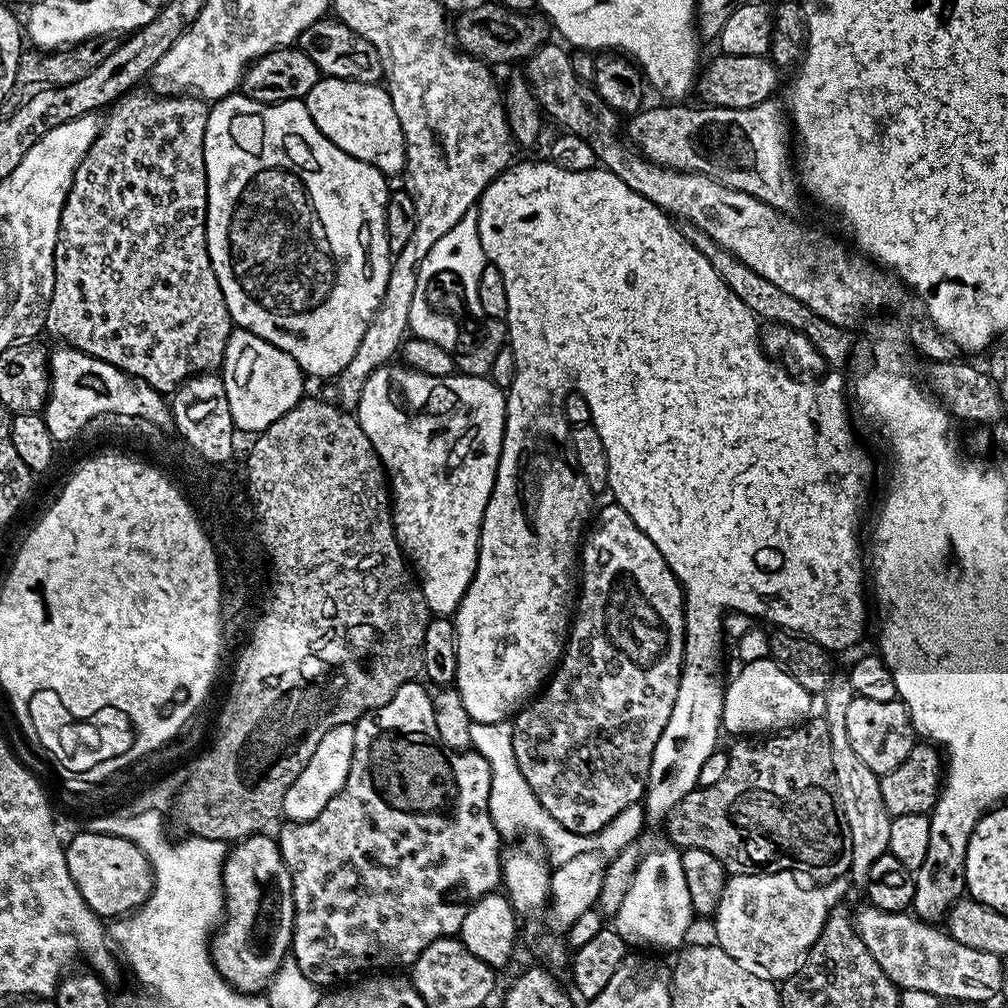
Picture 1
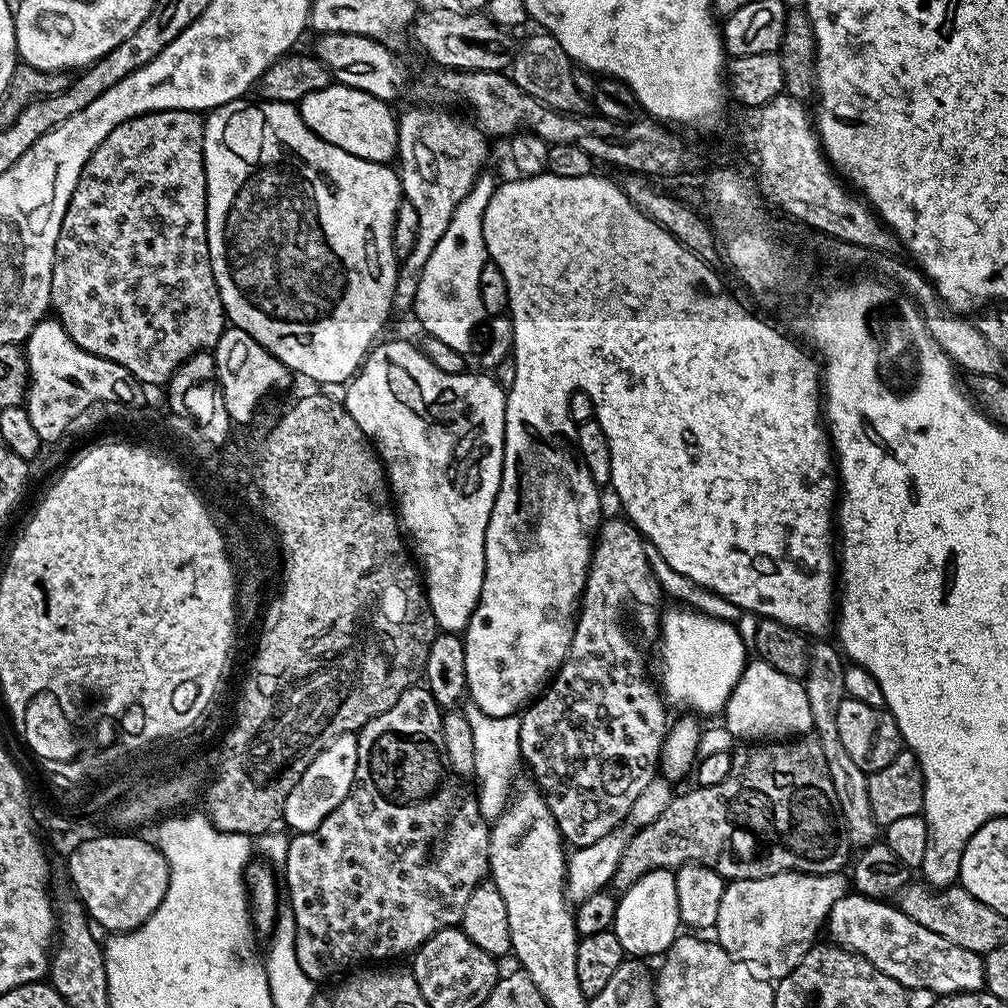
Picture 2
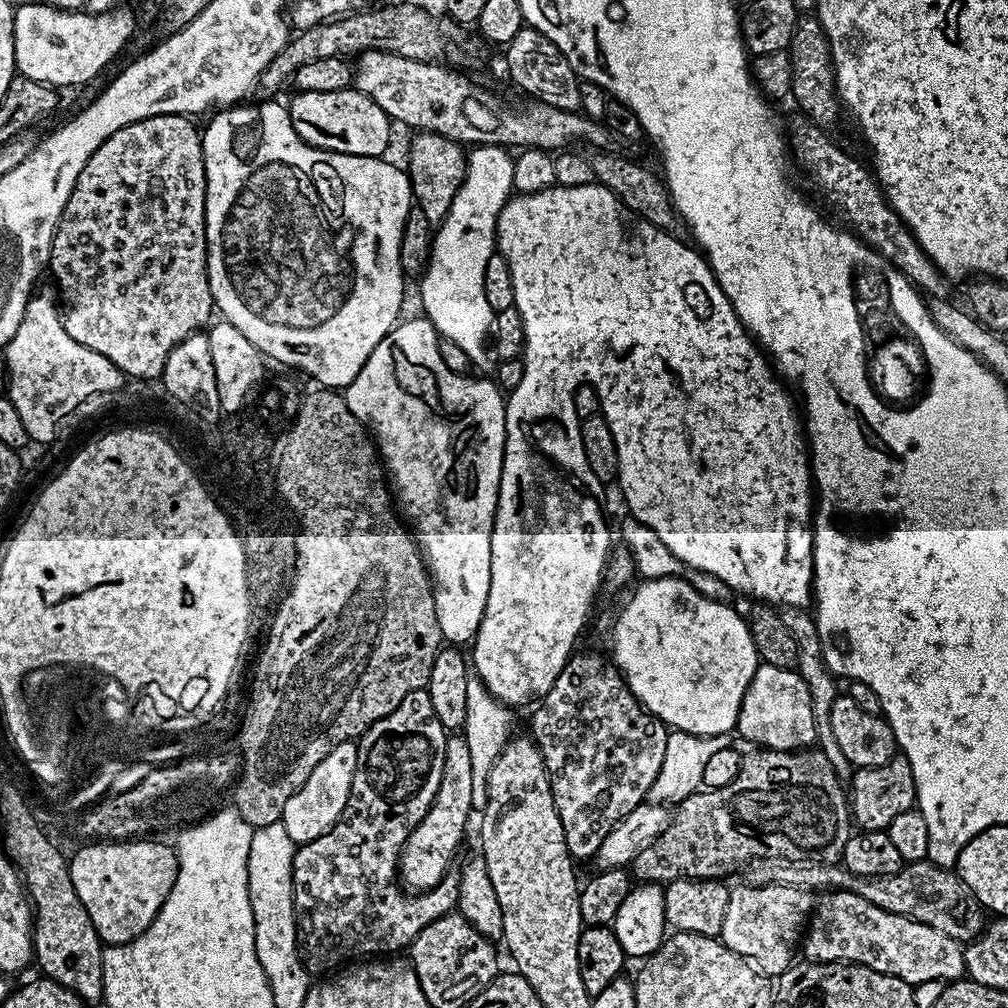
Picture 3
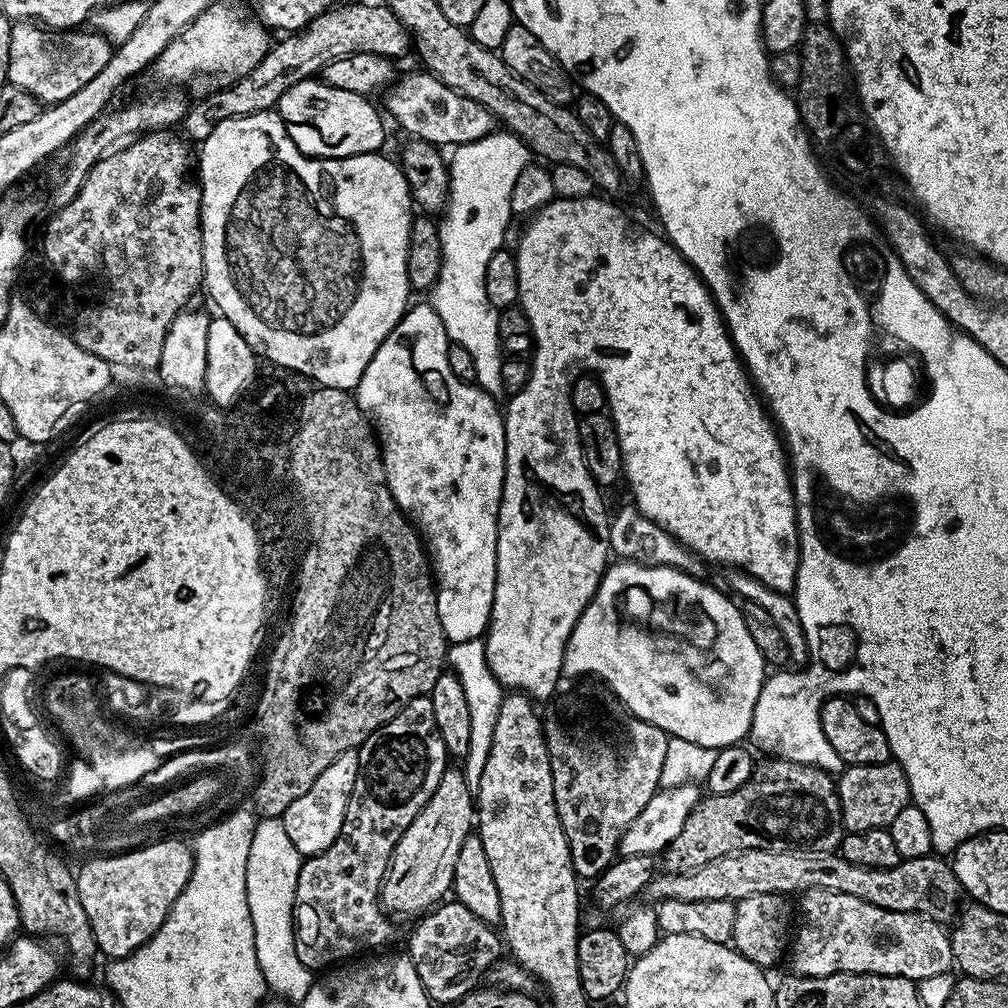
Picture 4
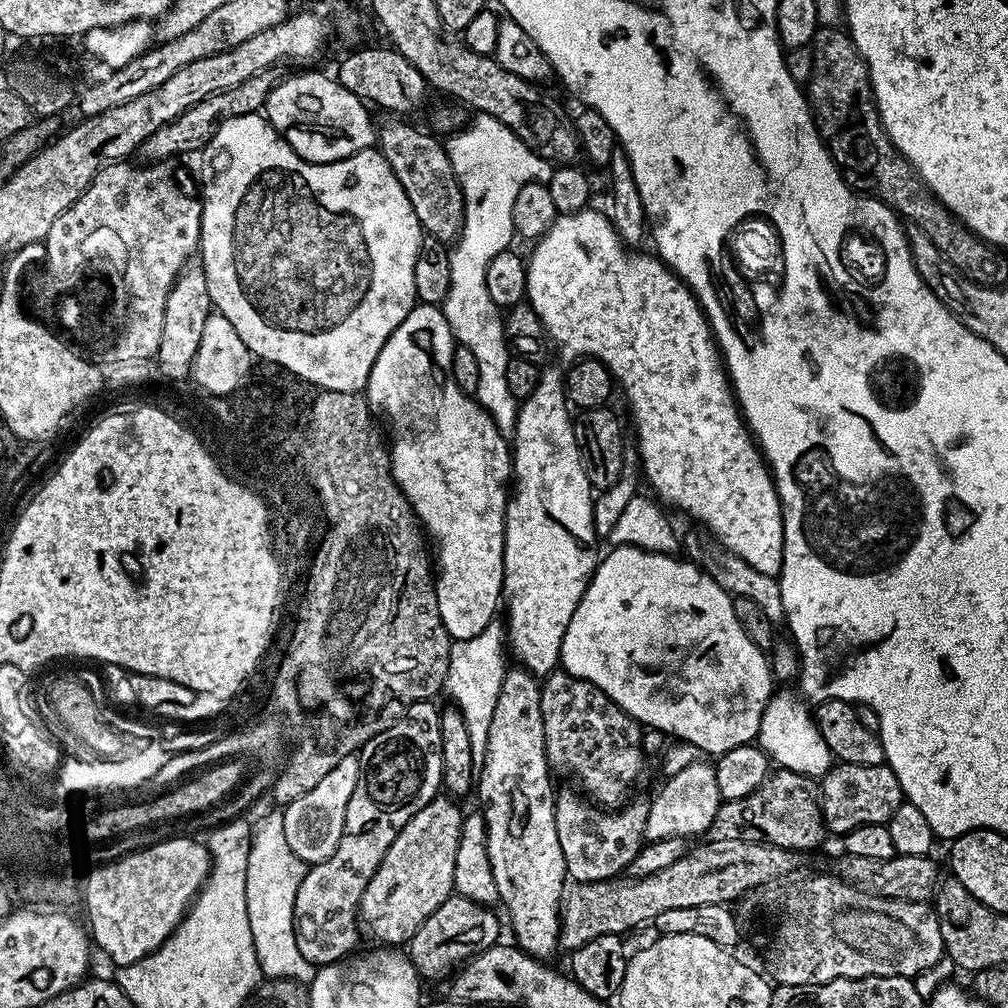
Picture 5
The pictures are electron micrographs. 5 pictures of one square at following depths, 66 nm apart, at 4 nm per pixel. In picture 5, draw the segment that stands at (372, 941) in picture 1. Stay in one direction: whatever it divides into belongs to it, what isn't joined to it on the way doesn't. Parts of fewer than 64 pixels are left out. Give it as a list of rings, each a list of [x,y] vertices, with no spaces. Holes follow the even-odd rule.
[[[423,700],[410,706],[394,726],[374,734],[358,753],[360,777],[346,806],[342,838],[328,860],[305,871],[294,902],[296,941],[306,962],[317,966],[332,964],[357,951],[358,909],[370,878],[374,878],[402,826],[441,791],[444,778],[441,709],[434,705],[432,700]]]

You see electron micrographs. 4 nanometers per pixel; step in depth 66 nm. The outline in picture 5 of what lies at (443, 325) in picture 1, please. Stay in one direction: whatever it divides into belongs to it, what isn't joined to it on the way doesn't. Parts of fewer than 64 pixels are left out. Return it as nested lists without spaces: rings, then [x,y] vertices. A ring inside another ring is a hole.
[[[483,114],[477,115],[475,117],[477,120],[473,122],[472,128],[468,128],[465,132],[457,131],[455,135],[451,137],[452,141],[447,141],[446,147],[448,150],[448,157],[450,162],[454,166],[454,174],[458,178],[460,183],[460,189],[464,195],[464,228],[461,230],[460,235],[456,237],[454,243],[451,245],[448,257],[450,258],[450,290],[446,294],[444,303],[442,305],[442,311],[446,322],[450,326],[453,337],[461,345],[469,348],[471,353],[474,354],[475,358],[478,360],[478,370],[480,371],[480,381],[478,382],[478,388],[475,393],[475,399],[479,400],[480,405],[492,415],[492,420],[498,427],[500,427],[501,432],[508,434],[515,429],[516,426],[516,413],[518,411],[518,401],[516,401],[510,394],[509,388],[506,386],[506,362],[510,355],[510,345],[506,337],[504,336],[504,322],[502,319],[501,309],[496,307],[496,303],[490,298],[490,294],[486,290],[486,266],[490,266],[490,258],[494,258],[494,254],[499,252],[509,251],[510,245],[508,244],[511,240],[514,240],[514,233],[512,231],[512,211],[514,210],[514,198],[518,198],[518,190],[522,186],[526,186],[532,180],[538,180],[541,182],[547,182],[552,177],[553,165],[549,161],[542,159],[538,153],[531,152],[525,144],[518,139],[518,137],[513,134],[508,127],[506,127],[502,122],[498,122],[493,116],[486,116]]]

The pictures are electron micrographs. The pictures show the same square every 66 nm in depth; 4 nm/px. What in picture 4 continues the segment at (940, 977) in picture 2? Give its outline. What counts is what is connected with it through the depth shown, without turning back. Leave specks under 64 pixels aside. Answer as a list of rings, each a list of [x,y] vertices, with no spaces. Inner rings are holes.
[[[815,888],[799,897],[798,927],[790,944],[791,971],[798,976],[835,972],[869,972],[920,981],[953,967],[952,941],[937,921],[917,912],[895,912],[870,906],[862,898]]]

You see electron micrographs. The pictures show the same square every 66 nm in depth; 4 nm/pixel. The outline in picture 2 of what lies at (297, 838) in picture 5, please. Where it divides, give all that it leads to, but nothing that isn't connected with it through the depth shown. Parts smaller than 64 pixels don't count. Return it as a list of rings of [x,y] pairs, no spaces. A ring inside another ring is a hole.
[[[347,732],[334,738],[334,742],[324,747],[318,754],[318,758],[314,758],[314,762],[306,766],[306,774],[302,774],[298,786],[290,790],[290,798],[286,798],[284,803],[282,820],[285,825],[288,823],[293,828],[291,830],[293,833],[315,832],[316,827],[326,818],[326,814],[333,812],[344,801],[346,794],[350,794],[358,770],[356,738],[355,732]]]

